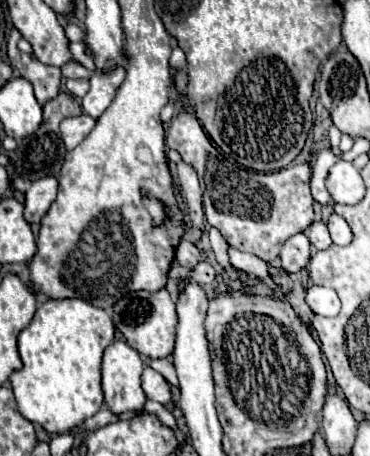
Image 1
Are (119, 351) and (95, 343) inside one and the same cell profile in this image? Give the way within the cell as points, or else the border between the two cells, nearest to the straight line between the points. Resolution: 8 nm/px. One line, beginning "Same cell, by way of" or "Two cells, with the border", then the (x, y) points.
Two cells, with the border (105, 404), (105, 396), (101, 387), (101, 365), (106, 348), (108, 348), (110, 344), (113, 344), (115, 340)

